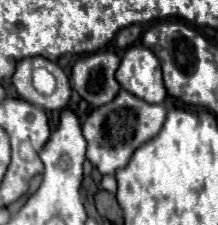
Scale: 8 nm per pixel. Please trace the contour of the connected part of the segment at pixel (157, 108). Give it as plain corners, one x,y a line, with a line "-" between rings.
121,90
111,104
93,110
83,124
83,136
87,140
87,158
101,174
115,174
115,170
127,166
131,154
147,140
151,140
163,126
167,116
165,106
149,104
127,90

